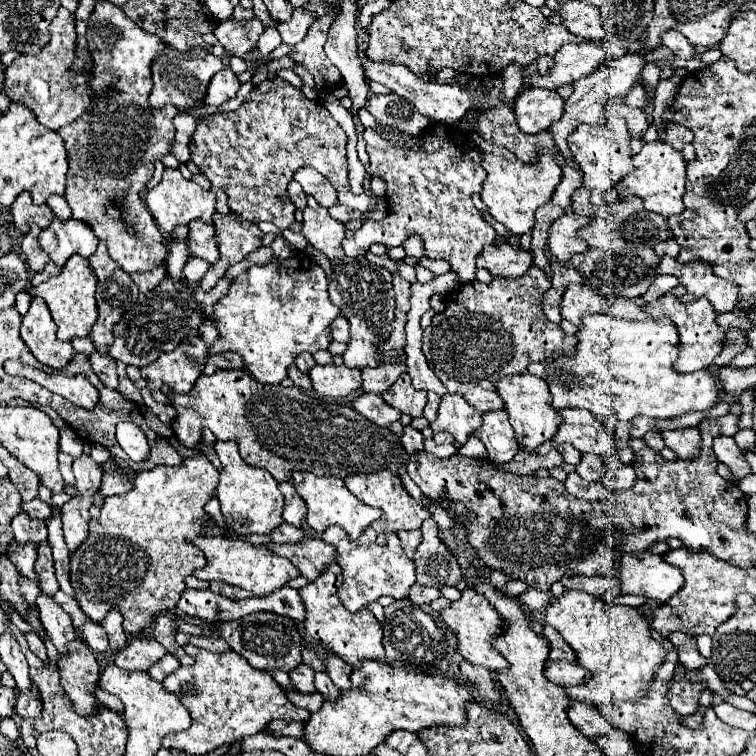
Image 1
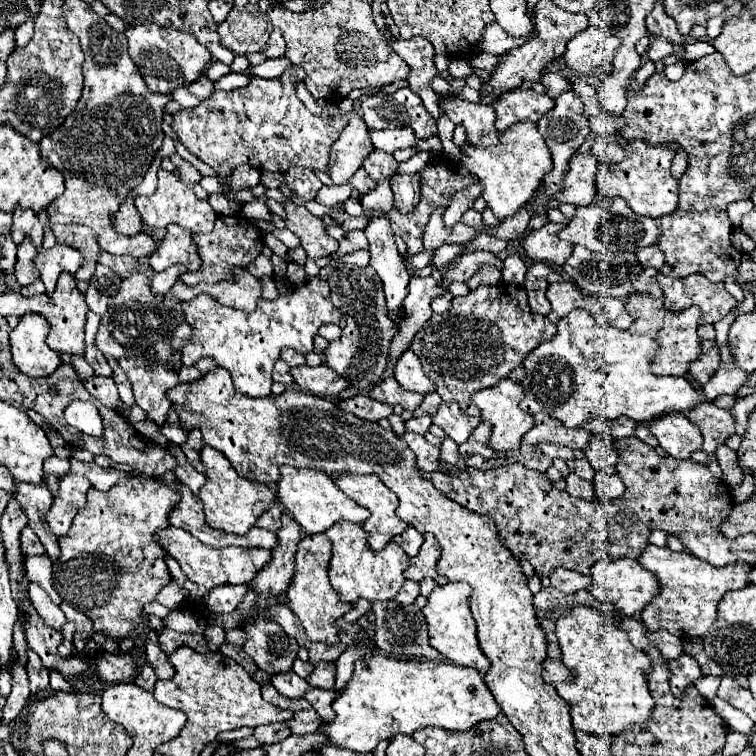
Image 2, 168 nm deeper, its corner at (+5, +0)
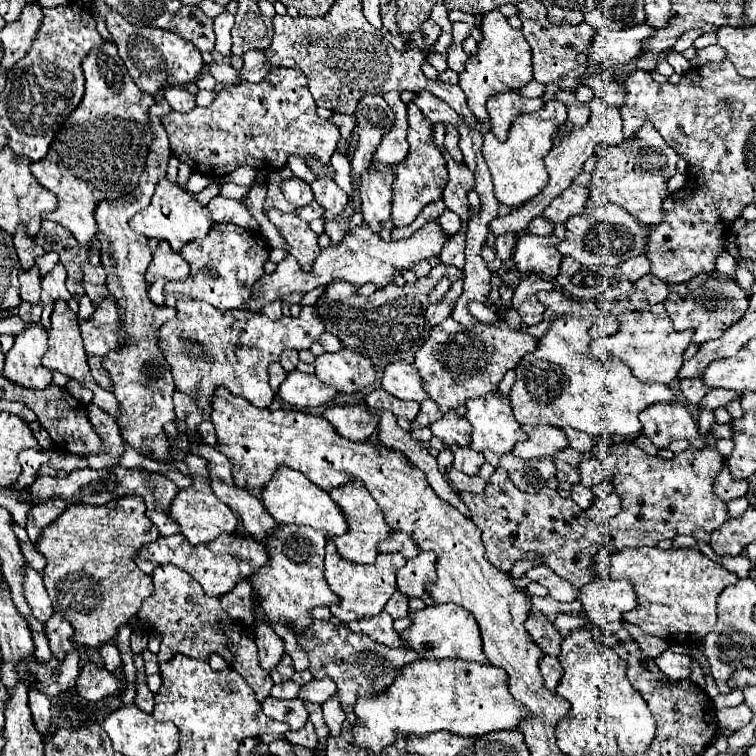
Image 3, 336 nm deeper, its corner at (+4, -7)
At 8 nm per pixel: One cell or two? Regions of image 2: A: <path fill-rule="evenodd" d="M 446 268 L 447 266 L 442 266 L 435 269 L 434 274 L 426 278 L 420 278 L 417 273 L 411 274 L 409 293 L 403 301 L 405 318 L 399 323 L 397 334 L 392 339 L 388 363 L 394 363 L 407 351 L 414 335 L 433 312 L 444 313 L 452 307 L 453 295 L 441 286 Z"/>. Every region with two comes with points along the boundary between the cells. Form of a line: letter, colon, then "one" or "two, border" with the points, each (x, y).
A: two, border (447, 290), (442, 294), (438, 294), (430, 302), (430, 308), (433, 311)

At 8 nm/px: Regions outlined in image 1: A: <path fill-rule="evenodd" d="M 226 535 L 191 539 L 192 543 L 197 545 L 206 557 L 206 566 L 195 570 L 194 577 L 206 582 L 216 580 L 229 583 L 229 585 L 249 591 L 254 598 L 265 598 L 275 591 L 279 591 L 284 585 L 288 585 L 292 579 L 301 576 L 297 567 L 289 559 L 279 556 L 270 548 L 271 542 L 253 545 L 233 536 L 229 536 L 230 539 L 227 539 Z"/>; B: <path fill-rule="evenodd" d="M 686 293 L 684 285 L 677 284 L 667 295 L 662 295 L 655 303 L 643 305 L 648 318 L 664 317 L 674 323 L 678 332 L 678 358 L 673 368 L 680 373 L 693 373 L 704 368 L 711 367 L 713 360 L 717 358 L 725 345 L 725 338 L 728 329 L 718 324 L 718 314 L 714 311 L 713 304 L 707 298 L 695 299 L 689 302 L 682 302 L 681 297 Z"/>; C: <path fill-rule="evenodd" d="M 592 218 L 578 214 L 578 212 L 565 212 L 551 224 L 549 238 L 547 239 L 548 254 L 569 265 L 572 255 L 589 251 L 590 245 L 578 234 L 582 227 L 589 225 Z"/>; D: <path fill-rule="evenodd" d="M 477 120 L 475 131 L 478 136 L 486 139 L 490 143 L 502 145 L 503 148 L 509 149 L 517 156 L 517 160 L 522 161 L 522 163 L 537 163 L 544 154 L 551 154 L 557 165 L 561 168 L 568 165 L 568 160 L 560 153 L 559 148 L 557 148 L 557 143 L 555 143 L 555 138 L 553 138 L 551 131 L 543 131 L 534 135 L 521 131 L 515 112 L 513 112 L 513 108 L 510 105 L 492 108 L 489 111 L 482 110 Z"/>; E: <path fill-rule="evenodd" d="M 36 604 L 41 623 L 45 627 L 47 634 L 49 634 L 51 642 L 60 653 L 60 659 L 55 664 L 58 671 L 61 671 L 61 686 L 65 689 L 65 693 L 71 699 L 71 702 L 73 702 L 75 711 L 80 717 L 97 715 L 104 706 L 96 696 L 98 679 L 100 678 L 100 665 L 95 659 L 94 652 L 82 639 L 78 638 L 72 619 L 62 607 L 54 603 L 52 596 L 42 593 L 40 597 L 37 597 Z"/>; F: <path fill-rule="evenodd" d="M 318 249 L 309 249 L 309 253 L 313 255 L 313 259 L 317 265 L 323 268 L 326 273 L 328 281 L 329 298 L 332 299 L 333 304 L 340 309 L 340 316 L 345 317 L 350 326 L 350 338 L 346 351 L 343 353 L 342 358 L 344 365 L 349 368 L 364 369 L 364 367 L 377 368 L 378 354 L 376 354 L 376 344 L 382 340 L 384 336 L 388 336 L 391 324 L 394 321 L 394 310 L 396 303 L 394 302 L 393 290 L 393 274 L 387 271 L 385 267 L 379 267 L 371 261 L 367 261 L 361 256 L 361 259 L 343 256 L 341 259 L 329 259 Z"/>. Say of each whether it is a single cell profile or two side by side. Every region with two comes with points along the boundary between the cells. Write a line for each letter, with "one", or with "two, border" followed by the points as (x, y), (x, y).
A: one
B: one
C: one
D: one
E: two, border (77, 638), (67, 646), (68, 654), (60, 656)
F: one

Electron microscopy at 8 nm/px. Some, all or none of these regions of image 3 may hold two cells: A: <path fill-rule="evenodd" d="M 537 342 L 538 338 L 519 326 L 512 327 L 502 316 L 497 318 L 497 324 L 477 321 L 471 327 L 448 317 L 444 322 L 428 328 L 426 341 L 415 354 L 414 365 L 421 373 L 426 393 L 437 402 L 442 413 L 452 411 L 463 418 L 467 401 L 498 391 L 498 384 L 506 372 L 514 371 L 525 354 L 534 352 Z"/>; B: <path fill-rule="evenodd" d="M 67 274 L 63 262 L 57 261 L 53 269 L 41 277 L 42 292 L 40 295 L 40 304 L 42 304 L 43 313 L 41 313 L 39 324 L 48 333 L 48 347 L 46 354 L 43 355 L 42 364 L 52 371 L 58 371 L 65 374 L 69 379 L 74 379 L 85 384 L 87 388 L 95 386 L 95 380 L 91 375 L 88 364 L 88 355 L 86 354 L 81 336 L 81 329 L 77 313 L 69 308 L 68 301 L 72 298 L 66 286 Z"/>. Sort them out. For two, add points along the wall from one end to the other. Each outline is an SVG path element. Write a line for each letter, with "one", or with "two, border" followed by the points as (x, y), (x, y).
A: one
B: two, border (67, 301), (57, 300), (54, 303), (49, 318), (48, 331)

